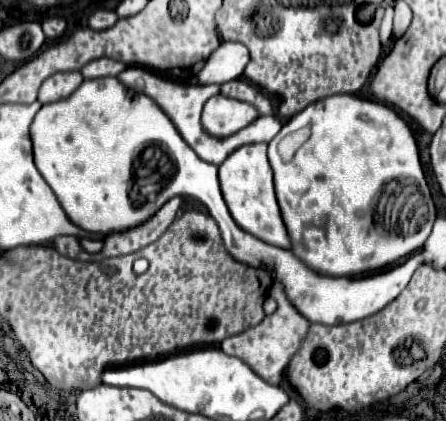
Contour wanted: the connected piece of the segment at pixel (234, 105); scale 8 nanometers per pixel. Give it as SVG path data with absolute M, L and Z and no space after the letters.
M218 94L204 104L202 124L212 136L228 136L248 126L248 122L256 120L256 116L258 112L250 104Z

